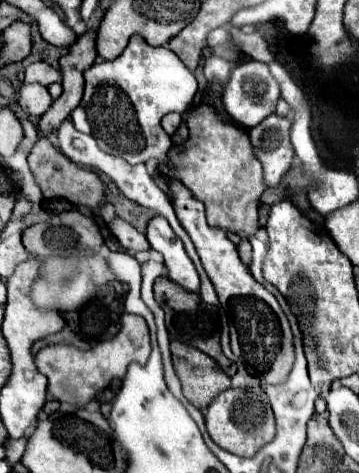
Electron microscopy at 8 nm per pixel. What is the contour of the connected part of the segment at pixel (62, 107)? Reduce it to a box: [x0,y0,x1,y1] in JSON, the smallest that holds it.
[40,27,96,133]

